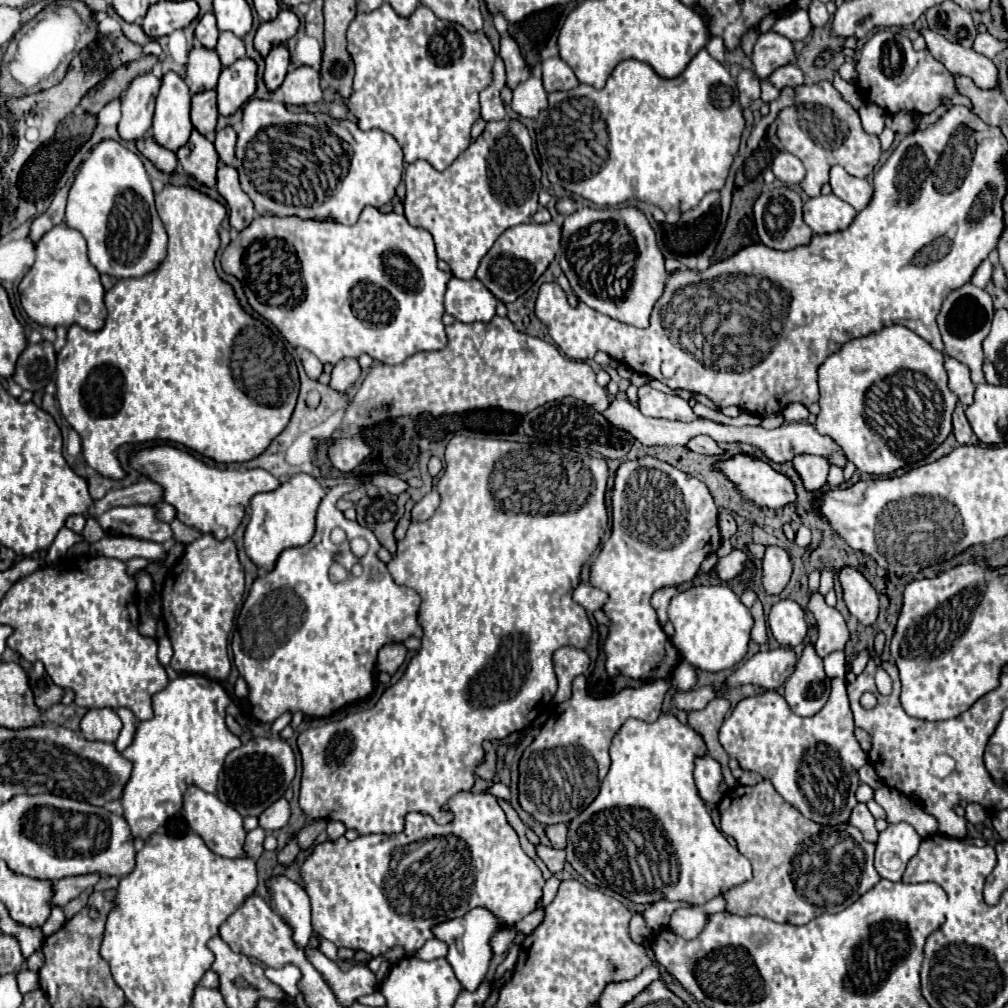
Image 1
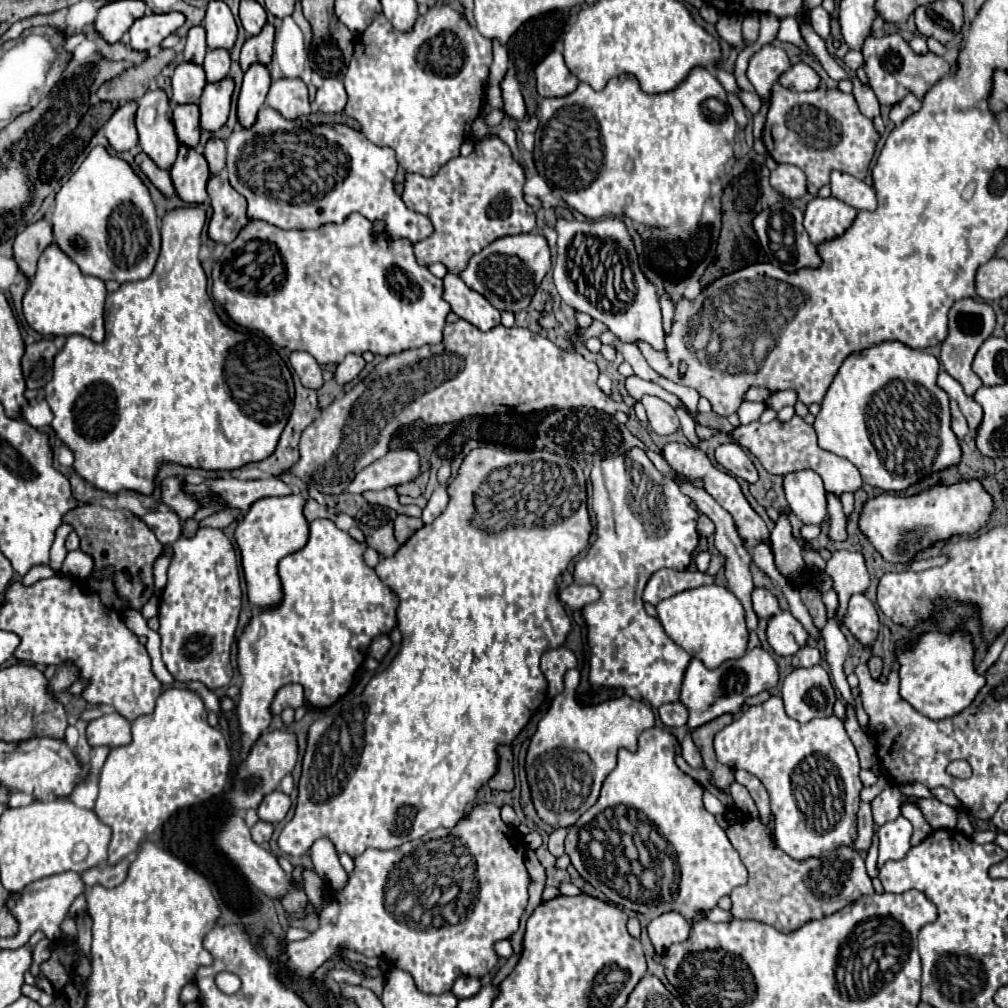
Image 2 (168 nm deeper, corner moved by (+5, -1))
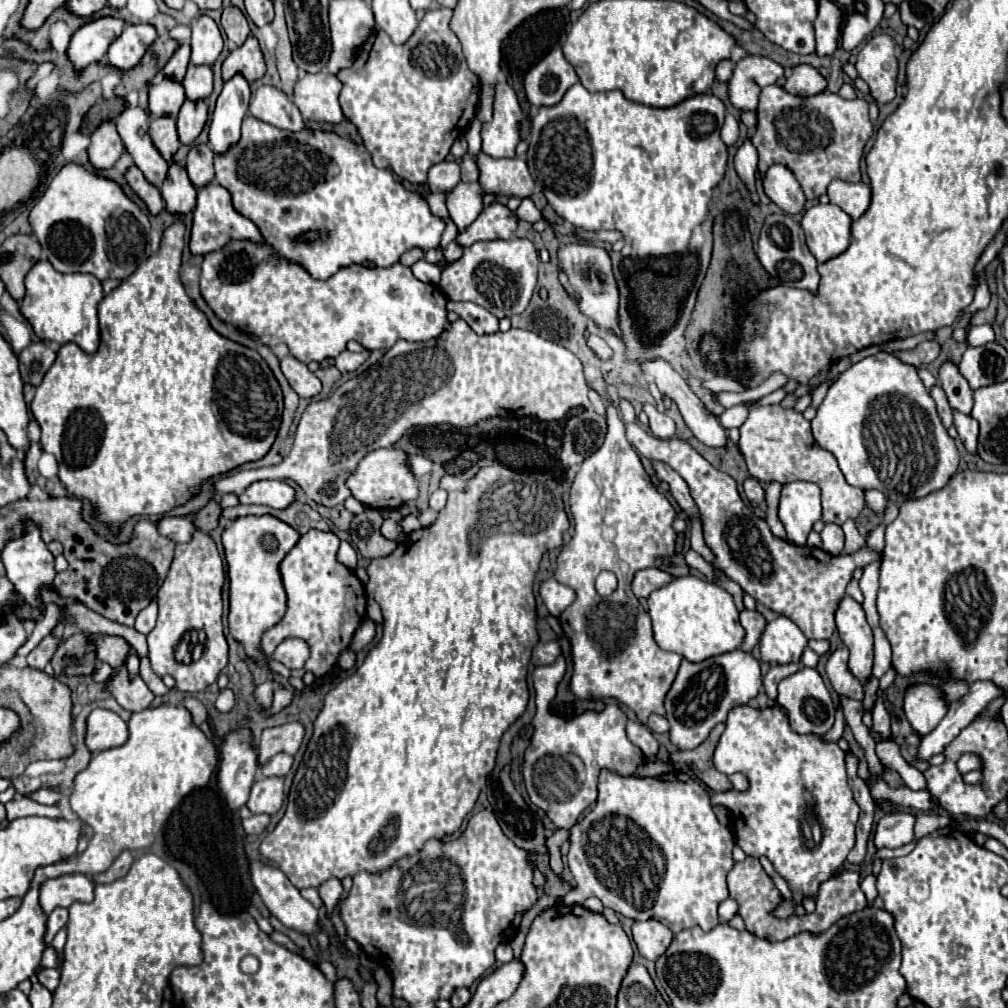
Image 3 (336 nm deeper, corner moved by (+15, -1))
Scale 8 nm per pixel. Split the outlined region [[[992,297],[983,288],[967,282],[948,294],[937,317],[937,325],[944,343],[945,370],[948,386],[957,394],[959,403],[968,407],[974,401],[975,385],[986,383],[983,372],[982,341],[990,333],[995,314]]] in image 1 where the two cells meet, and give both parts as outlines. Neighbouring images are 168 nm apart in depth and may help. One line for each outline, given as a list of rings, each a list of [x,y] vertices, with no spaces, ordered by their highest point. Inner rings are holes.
[[[967,282],[961,288],[948,294],[937,317],[937,325],[944,343],[943,353],[954,360],[968,366],[974,385],[986,383],[983,372],[982,341],[990,333],[995,314],[992,297],[983,288],[977,288]]]
[[[945,356],[945,370],[948,376],[948,386],[957,394],[959,403],[968,407],[974,401],[975,385],[971,380],[968,366]]]

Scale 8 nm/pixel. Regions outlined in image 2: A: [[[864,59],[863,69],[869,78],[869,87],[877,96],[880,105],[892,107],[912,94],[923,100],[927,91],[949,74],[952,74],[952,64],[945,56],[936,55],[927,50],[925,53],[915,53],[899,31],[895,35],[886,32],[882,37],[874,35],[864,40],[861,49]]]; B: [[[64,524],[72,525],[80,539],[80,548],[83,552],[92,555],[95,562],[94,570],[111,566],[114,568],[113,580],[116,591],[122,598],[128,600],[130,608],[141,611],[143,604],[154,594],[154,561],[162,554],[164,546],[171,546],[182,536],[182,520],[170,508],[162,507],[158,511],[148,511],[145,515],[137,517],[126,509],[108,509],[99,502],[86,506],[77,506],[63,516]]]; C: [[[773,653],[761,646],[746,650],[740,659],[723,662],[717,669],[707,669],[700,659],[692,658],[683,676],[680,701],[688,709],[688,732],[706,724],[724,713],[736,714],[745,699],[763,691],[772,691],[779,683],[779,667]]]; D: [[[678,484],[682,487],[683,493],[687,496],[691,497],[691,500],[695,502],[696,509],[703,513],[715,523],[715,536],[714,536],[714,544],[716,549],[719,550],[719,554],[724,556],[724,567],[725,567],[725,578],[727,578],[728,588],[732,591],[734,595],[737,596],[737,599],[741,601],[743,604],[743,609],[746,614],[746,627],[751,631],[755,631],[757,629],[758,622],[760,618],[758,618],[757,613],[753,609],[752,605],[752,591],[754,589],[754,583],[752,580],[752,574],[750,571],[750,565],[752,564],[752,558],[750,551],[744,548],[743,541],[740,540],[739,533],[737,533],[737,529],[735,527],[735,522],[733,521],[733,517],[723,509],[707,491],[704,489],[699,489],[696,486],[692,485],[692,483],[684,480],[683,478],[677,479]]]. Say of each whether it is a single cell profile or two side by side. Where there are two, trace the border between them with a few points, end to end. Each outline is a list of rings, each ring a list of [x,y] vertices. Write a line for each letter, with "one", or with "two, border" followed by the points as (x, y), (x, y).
A: one
B: two, border (138, 517), (152, 532), (164, 545)
C: one
D: one

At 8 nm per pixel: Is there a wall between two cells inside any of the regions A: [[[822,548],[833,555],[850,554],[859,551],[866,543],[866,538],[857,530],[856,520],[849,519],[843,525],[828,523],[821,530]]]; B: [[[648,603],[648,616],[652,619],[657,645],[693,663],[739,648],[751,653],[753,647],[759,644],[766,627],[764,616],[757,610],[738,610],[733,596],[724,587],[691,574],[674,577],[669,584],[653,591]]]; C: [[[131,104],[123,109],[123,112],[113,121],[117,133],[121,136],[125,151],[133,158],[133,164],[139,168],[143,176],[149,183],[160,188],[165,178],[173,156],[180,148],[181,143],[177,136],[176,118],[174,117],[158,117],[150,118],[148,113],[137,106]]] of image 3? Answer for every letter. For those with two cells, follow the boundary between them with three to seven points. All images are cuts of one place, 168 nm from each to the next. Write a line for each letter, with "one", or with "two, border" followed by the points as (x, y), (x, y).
A: two, border (840, 526), (844, 536), (842, 553)
B: two, border (741, 611), (739, 613), (739, 622), (745, 633), (741, 641), (741, 647)
C: two, border (150, 118), (148, 124), (150, 141), (154, 148), (170, 163)

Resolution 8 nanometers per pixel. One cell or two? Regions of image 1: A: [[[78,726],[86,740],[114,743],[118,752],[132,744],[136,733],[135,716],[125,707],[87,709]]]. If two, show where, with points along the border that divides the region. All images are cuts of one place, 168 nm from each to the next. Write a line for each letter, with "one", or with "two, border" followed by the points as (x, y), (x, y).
A: two, border (114, 709), (113, 711), (119, 717), (122, 727), (112, 742)

